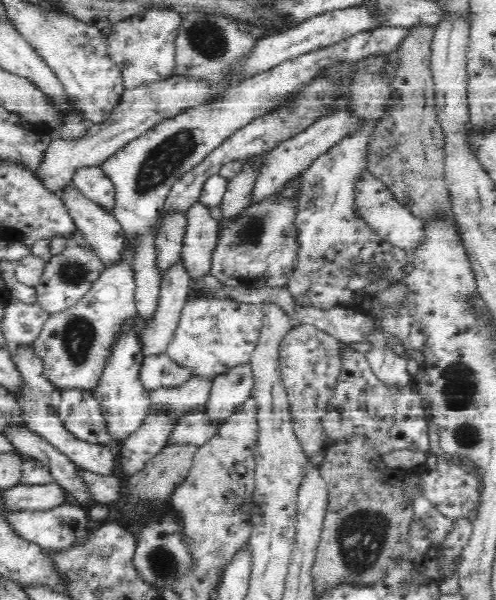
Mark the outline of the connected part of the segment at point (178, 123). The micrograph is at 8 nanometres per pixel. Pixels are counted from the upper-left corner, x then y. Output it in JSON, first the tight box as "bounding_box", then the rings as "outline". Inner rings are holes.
{"bounding_box":[100,26,410,321],"outline":[[[409,26],[375,27],[373,30],[349,35],[335,44],[316,48],[283,60],[269,70],[243,81],[240,85],[226,90],[226,93],[212,103],[188,107],[187,109],[157,122],[153,128],[127,142],[116,150],[100,166],[111,179],[115,189],[112,214],[121,223],[126,236],[144,240],[134,258],[136,270],[136,307],[139,321],[151,318],[157,298],[161,277],[155,267],[154,238],[151,224],[163,210],[165,198],[171,187],[190,170],[201,165],[226,138],[254,118],[264,115],[274,107],[288,102],[291,94],[315,77],[324,74],[328,68],[349,63],[355,65],[378,54],[385,55],[396,51],[410,37]]]}

